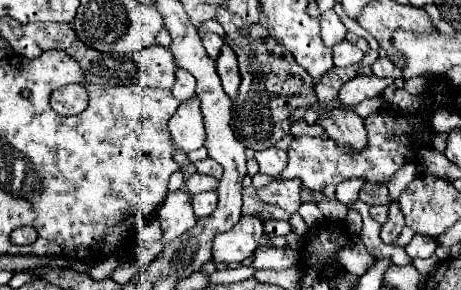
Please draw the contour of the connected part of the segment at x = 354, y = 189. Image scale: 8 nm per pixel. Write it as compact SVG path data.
M352 178L352 180L344 180L338 184L338 190L336 190L336 198L342 202L342 204L352 204L354 200L358 200L358 192L362 190L362 186L366 184L368 180L364 178Z

